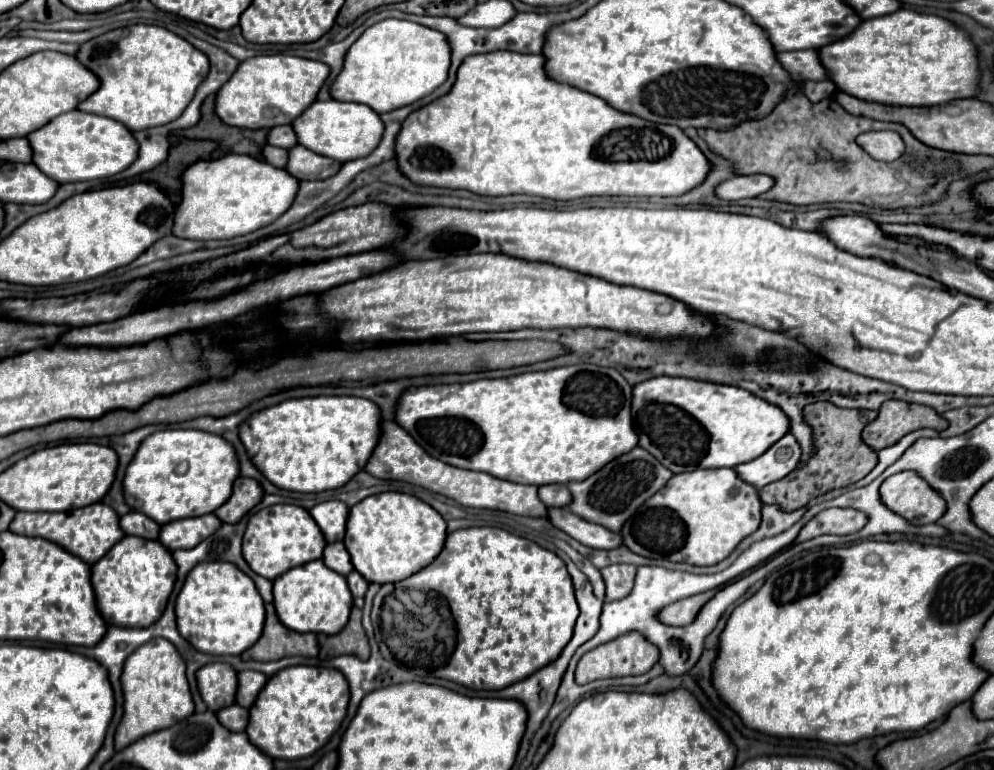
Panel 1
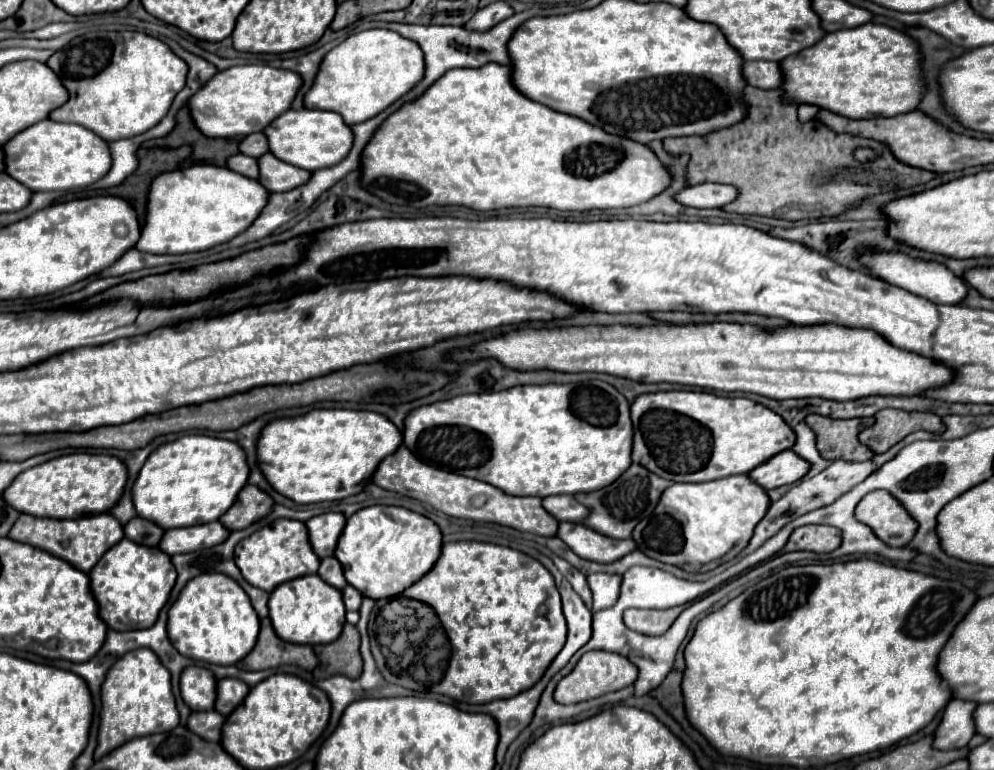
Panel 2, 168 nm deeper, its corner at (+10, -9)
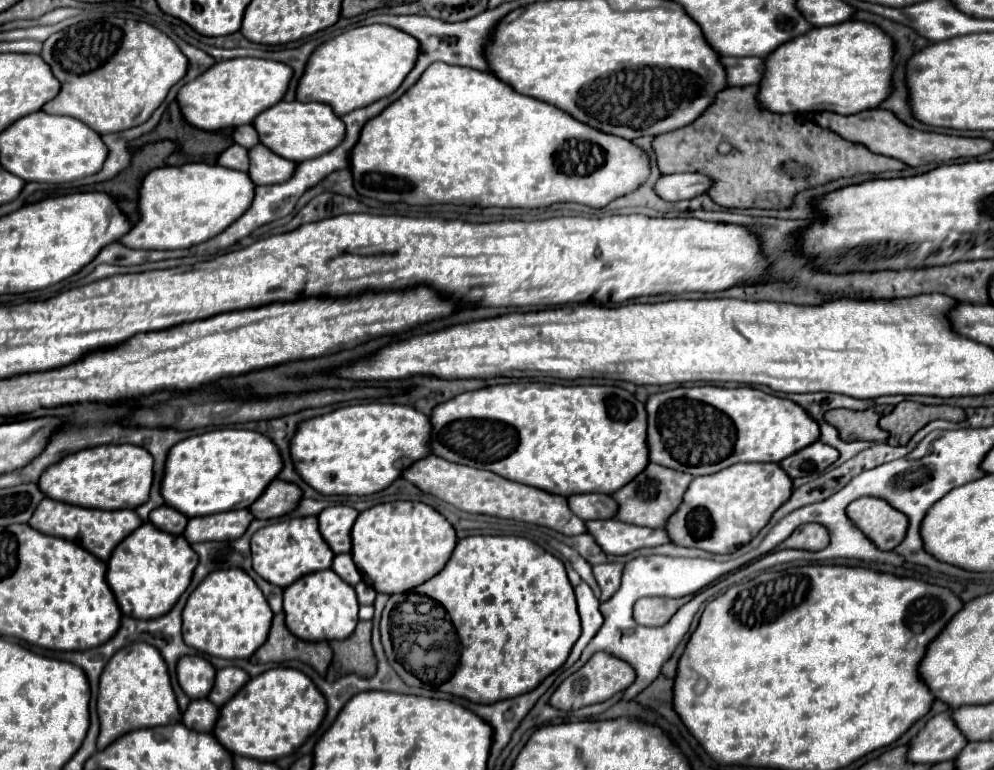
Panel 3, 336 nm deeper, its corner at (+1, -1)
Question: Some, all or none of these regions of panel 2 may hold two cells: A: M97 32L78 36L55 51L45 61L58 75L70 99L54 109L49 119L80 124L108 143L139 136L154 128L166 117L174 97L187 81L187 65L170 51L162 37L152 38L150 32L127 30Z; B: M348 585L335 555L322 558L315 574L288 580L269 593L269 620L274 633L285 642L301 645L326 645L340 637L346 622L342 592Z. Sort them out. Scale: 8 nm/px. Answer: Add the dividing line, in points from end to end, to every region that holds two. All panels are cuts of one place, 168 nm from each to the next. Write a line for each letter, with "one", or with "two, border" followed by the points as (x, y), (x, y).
A: one
B: two, border (316, 573), (329, 583), (340, 591)

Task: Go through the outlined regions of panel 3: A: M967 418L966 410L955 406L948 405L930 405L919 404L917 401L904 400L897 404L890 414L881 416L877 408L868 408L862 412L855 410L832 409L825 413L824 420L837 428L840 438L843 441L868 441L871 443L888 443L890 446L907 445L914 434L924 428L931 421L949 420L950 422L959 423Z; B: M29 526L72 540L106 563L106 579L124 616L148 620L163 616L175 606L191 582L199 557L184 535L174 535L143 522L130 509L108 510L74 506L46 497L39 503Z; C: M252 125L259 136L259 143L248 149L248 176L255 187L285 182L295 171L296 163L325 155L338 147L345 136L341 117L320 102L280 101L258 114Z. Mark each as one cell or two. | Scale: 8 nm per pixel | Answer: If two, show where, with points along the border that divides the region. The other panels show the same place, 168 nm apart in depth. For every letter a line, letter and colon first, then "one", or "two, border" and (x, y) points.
A: two, border (882, 416), (878, 421), (878, 425), (888, 434), (886, 441)
B: two, border (144, 522), (136, 527), (112, 550), (106, 563)
C: two, border (259, 143), (262, 143), (281, 157), (296, 162)

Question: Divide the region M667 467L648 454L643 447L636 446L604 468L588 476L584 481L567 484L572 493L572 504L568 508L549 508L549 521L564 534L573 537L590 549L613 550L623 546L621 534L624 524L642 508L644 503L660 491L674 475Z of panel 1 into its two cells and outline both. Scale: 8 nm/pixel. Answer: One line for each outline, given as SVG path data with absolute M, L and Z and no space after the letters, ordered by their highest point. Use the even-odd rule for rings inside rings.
M636 446L604 468L588 476L584 481L572 481L567 484L572 493L572 504L567 508L587 521L607 527L610 531L622 532L624 524L642 508L644 503L660 491L674 475L667 467L648 454L643 447Z
M565 507L549 508L548 518L565 535L590 549L613 550L623 546L621 532L610 531L607 527L587 521Z

